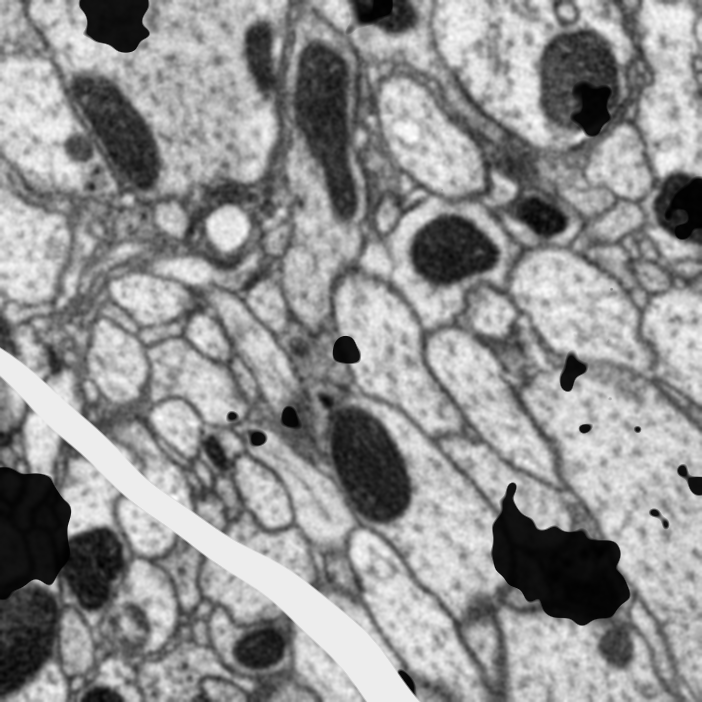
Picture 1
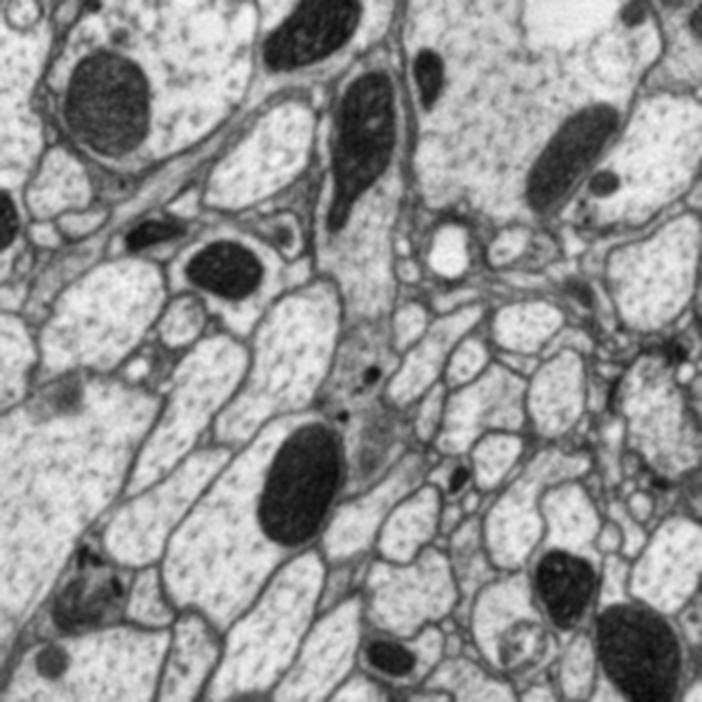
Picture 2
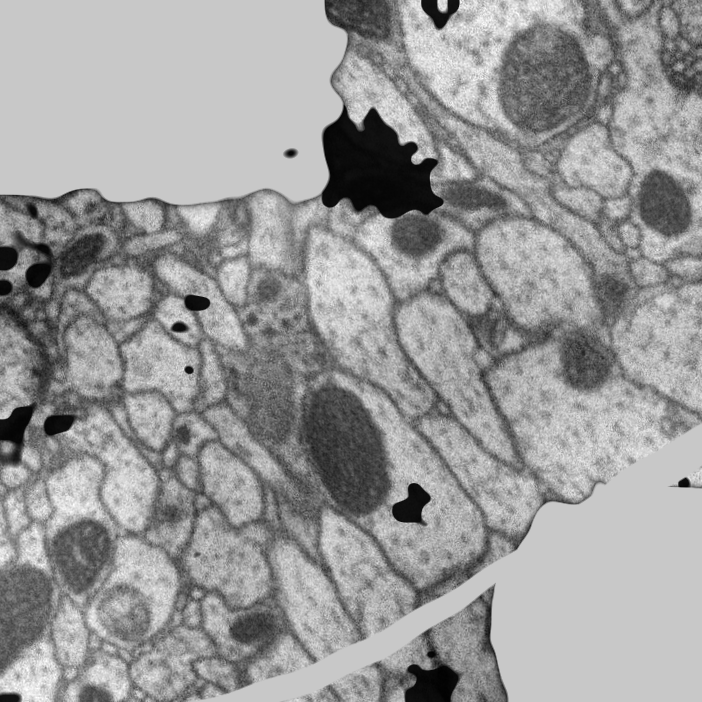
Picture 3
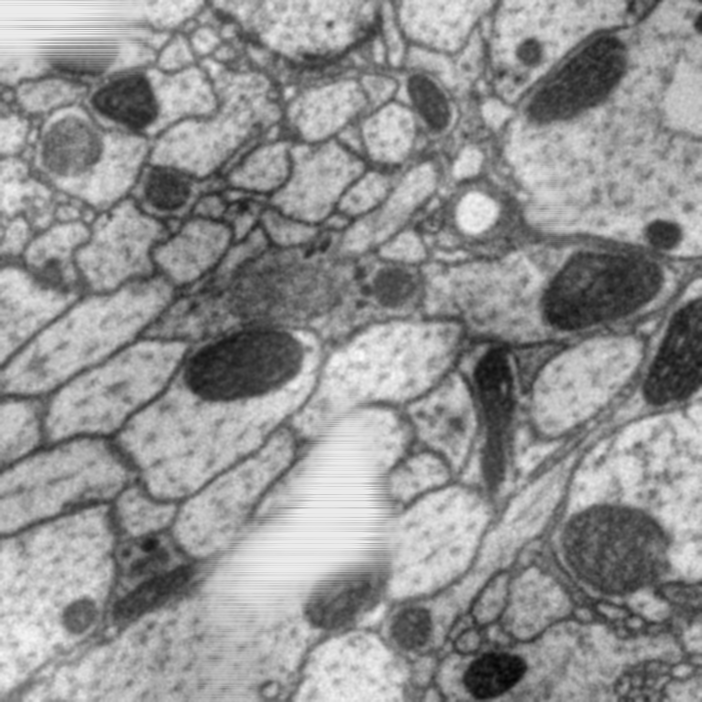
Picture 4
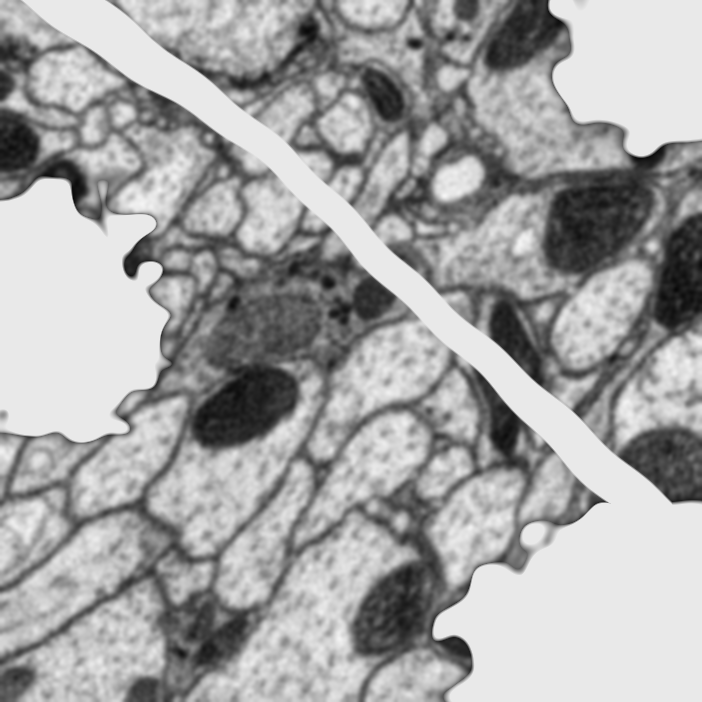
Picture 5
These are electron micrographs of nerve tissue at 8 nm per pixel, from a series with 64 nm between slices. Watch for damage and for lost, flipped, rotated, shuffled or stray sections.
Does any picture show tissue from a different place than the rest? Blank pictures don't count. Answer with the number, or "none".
none

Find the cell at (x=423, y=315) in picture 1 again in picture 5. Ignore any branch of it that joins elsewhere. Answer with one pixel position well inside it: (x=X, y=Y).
(x=452, y=409)

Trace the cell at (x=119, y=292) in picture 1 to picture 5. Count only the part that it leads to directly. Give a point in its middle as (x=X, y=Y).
(x=346, y=127)

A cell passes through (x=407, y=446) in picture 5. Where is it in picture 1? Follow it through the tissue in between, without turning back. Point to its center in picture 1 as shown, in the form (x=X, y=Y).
(x=466, y=368)

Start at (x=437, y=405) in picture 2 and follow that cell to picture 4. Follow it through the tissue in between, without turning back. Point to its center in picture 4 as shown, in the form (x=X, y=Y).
(x=282, y=233)

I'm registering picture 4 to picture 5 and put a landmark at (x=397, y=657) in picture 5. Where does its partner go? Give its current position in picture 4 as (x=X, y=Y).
(x=342, y=638)

